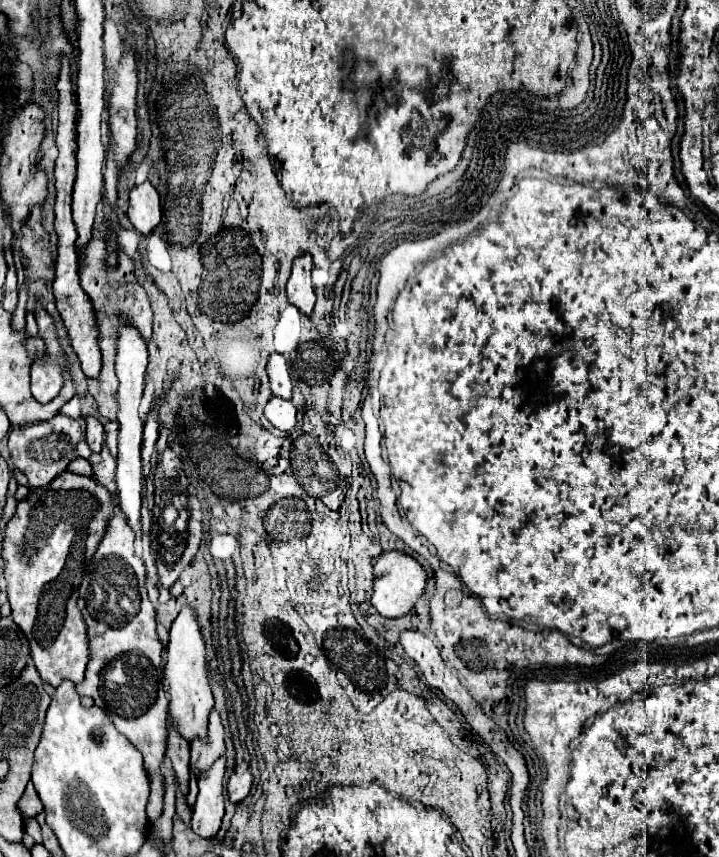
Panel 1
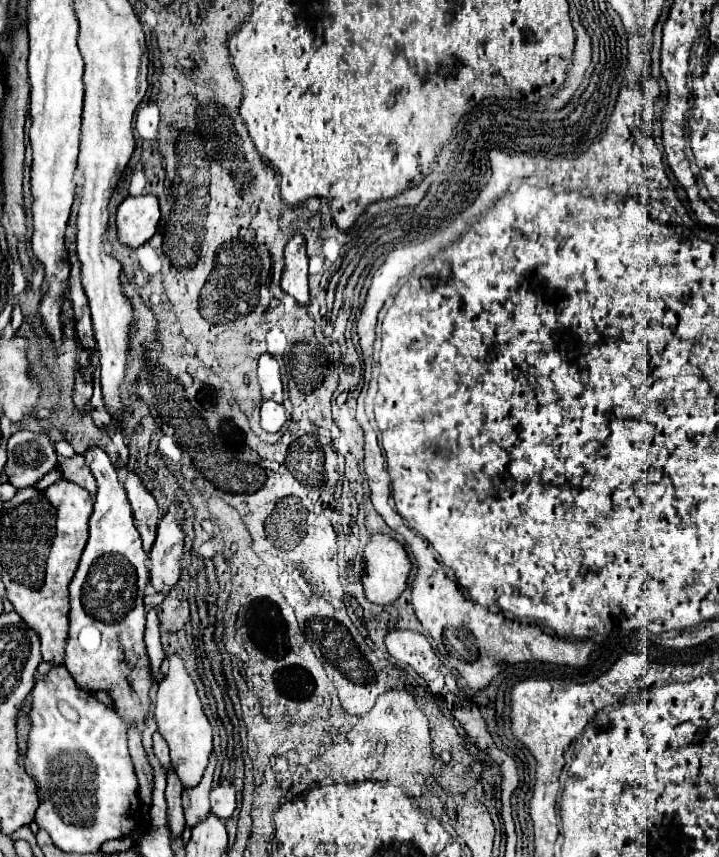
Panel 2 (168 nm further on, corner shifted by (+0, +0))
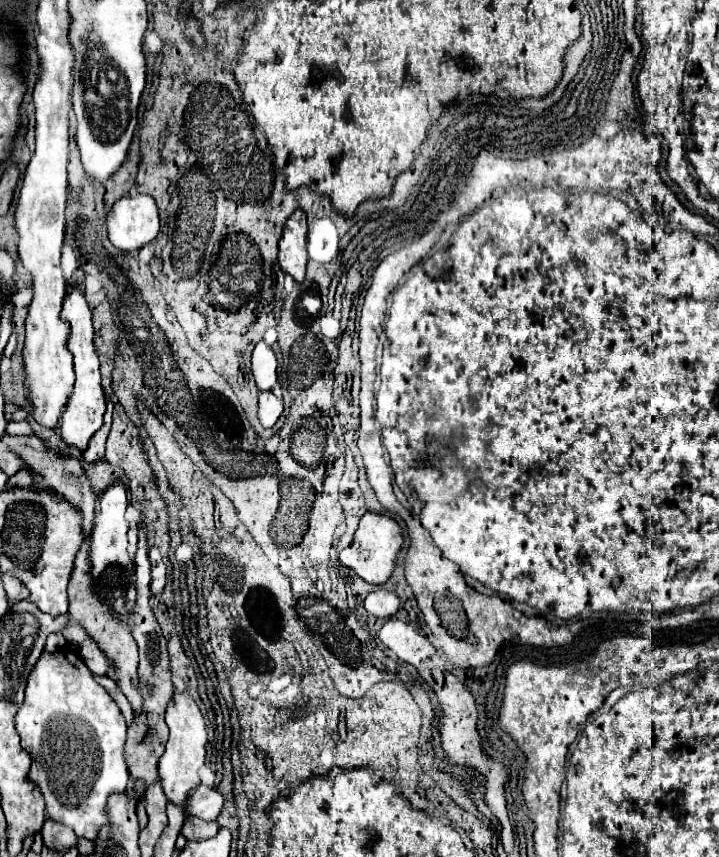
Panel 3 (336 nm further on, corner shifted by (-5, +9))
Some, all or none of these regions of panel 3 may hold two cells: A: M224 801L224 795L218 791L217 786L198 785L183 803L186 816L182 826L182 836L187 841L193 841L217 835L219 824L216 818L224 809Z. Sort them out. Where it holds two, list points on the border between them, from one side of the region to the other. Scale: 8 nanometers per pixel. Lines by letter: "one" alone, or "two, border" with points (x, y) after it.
A: two, border (186, 813), (189, 812), (207, 820), (215, 821)

